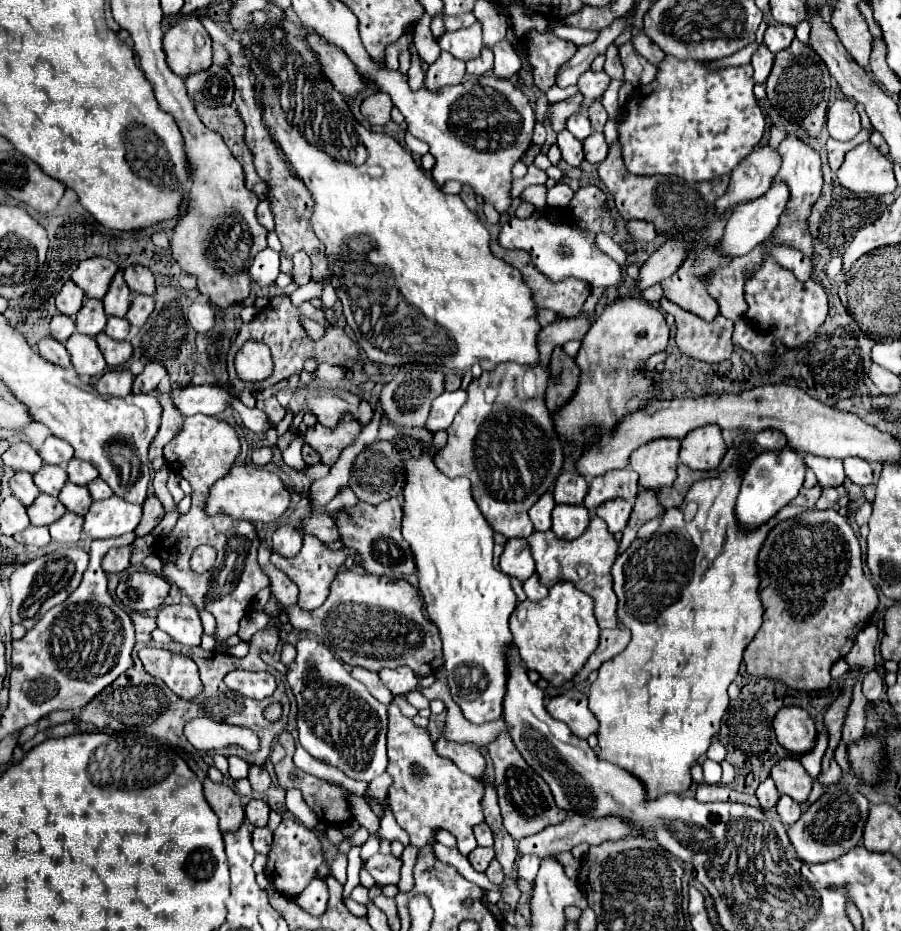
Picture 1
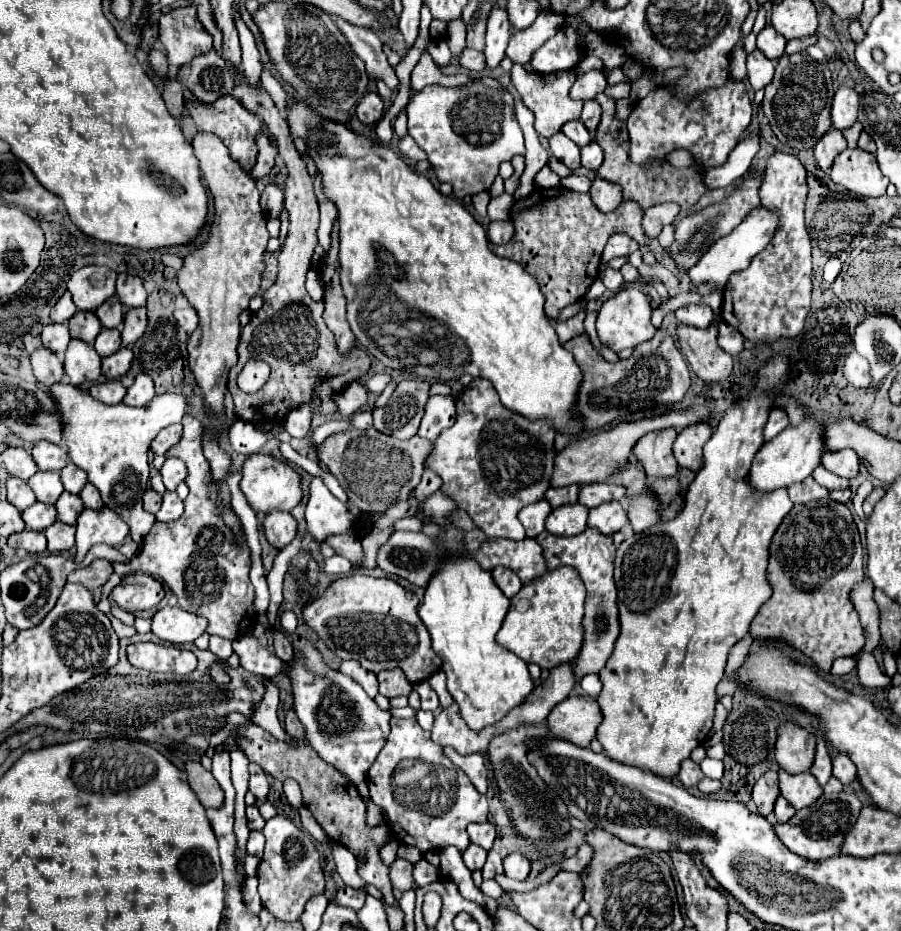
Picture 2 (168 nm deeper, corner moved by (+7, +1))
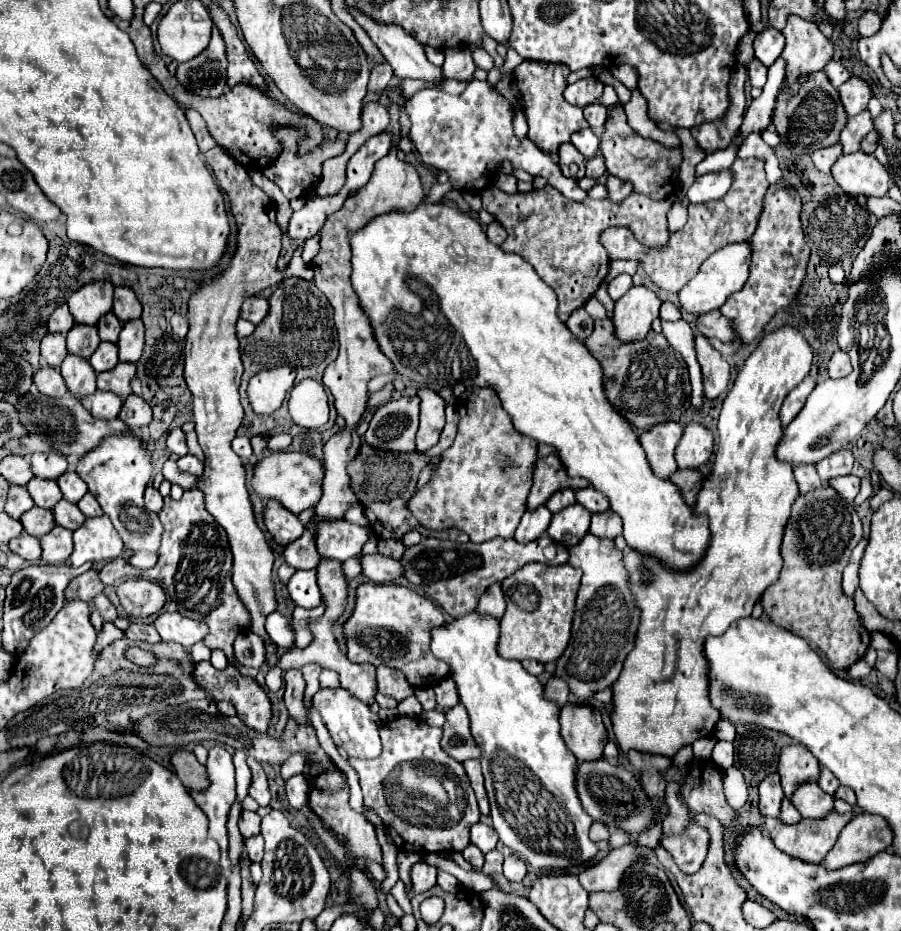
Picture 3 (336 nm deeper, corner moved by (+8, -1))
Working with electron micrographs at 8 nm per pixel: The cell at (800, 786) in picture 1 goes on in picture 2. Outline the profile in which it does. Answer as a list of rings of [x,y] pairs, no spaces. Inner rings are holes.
[[[779,771],[779,787],[781,787],[781,795],[795,809],[809,807],[823,795],[823,787],[817,783],[817,779],[811,773],[789,775],[785,771]]]

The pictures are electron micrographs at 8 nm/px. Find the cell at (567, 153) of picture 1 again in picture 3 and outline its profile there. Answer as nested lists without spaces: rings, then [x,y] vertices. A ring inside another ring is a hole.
[[[562,143],[560,145],[560,149],[558,149],[558,165],[560,165],[560,169],[562,169],[562,173],[566,175],[566,177],[570,177],[570,169],[568,169],[568,165],[570,163],[576,163],[578,165],[578,177],[584,177],[584,157],[580,155],[580,151],[576,151],[576,147],[572,147],[572,143]]]

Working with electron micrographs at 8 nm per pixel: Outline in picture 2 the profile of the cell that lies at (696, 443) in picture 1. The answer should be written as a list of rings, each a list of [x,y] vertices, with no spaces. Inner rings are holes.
[[[701,421],[701,425],[687,425],[685,429],[681,429],[673,445],[679,467],[699,471],[703,465],[703,445],[709,441],[711,435],[711,425],[705,421]]]

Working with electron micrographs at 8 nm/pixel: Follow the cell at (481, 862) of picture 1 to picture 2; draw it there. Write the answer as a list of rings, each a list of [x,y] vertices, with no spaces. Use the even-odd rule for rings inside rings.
[[[473,843],[463,851],[463,861],[471,871],[481,869],[485,865],[485,857],[487,857],[487,851],[481,849],[479,845],[473,845]]]

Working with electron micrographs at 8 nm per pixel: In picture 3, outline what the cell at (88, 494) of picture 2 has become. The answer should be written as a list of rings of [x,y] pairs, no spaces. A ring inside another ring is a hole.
[[[86,493],[86,495],[78,501],[78,507],[80,507],[80,511],[82,511],[86,517],[100,517],[100,515],[104,515],[104,511],[102,511],[102,507],[98,505],[96,497],[90,495],[90,493]]]

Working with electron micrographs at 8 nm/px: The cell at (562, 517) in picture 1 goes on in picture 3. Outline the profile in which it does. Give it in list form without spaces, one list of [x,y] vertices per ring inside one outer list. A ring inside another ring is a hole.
[[[574,503],[566,507],[564,511],[558,511],[556,515],[552,515],[552,521],[546,533],[554,541],[570,547],[570,545],[580,543],[580,539],[588,533],[588,527],[590,527],[588,509],[584,509],[580,503]]]

